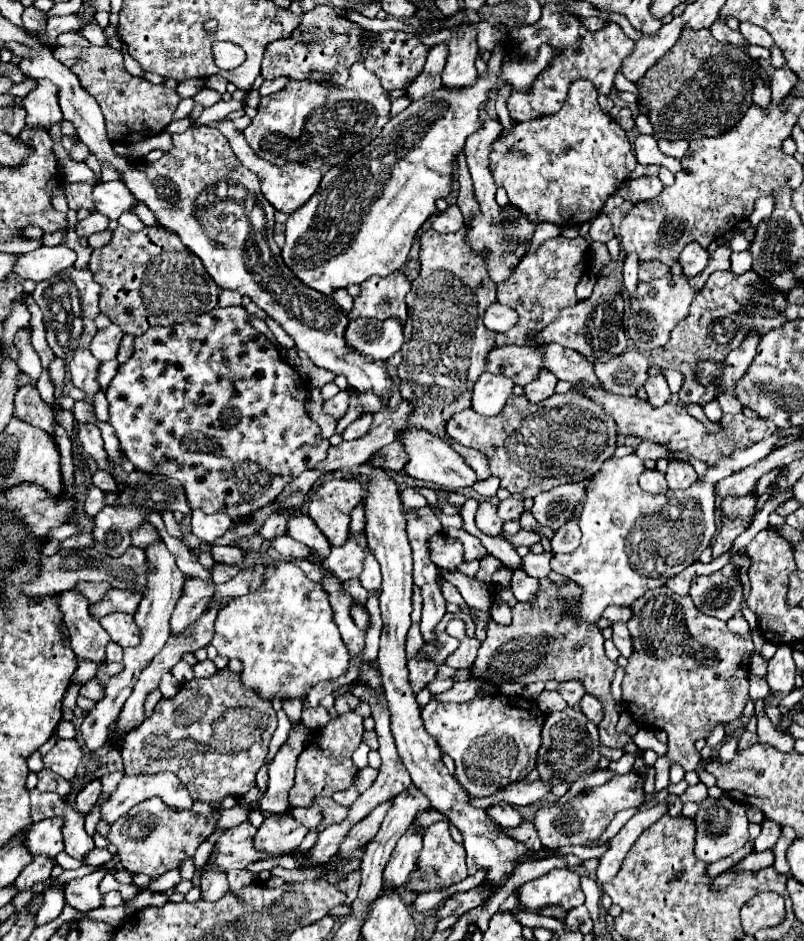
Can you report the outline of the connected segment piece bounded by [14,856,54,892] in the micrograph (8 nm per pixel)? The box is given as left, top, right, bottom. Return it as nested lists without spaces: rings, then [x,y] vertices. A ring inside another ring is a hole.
[[[36,856],[36,858],[20,872],[20,876],[16,878],[16,882],[14,882],[16,890],[18,890],[18,892],[26,892],[26,890],[30,890],[34,884],[48,880],[52,868],[54,868],[54,860],[52,860],[52,858]]]

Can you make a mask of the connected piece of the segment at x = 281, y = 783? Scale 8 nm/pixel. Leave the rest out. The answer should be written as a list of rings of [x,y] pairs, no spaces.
[[[302,724],[290,730],[288,740],[282,744],[282,748],[278,750],[278,754],[274,756],[268,768],[270,780],[268,780],[268,790],[260,800],[260,810],[266,810],[266,812],[272,810],[272,814],[282,814],[290,810],[288,792],[294,784],[296,758],[308,746],[308,740],[312,740],[312,732]]]

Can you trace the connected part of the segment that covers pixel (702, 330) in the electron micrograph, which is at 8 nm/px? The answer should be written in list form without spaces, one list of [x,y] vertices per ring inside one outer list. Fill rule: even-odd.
[[[732,270],[714,272],[710,274],[706,286],[696,292],[690,304],[690,314],[680,324],[676,324],[668,344],[650,352],[652,364],[662,370],[672,368],[682,372],[684,382],[678,392],[680,400],[684,404],[694,402],[704,406],[716,398],[716,388],[712,388],[712,384],[704,386],[700,384],[700,380],[696,380],[696,364],[704,360],[722,362],[730,350],[742,344],[748,332],[766,334],[778,326],[784,326],[788,322],[786,308],[788,296],[784,296],[784,292],[776,292],[776,288],[770,288],[768,280],[760,280],[754,270],[748,270],[742,276],[736,276]]]

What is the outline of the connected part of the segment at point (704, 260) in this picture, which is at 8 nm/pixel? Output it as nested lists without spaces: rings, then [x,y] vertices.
[[[692,242],[692,244],[688,244],[688,246],[682,250],[678,262],[682,264],[684,276],[696,276],[696,274],[700,274],[700,272],[708,266],[710,254],[708,254],[708,250],[702,248],[698,242]]]

